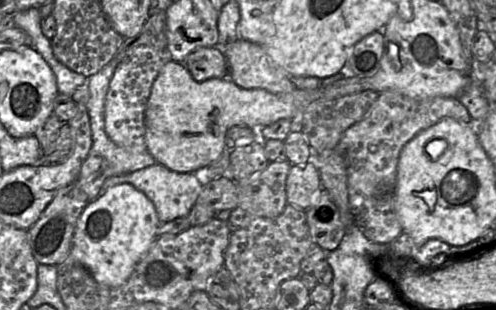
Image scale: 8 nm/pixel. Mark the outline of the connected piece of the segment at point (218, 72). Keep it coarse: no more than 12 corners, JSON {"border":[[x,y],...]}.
{"border":[[199,47],[183,64],[197,82],[228,78],[222,47]]}

